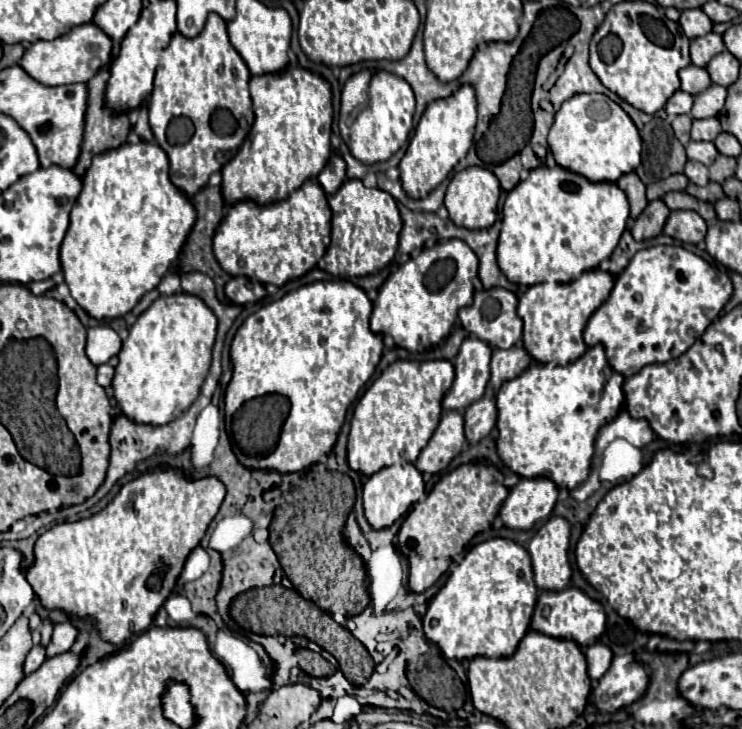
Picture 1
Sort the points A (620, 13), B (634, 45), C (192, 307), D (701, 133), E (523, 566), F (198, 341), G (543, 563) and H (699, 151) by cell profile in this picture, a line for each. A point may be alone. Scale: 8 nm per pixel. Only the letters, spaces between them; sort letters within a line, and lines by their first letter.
A B
C F
D
E
G
H

